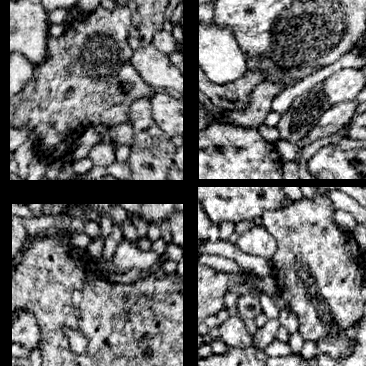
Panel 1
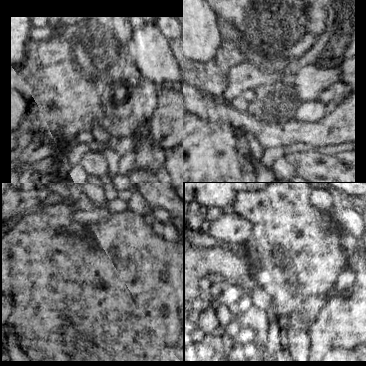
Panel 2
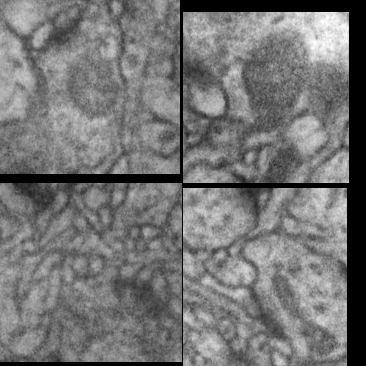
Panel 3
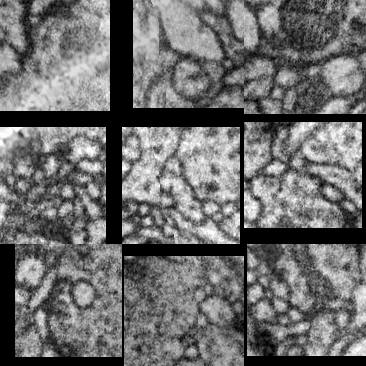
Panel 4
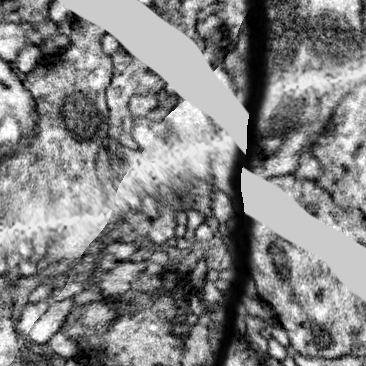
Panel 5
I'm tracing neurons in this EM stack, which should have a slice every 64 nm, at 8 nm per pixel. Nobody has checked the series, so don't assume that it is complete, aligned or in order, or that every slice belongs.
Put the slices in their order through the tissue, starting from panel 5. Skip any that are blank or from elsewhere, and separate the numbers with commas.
5, 3, 4, 1, 2

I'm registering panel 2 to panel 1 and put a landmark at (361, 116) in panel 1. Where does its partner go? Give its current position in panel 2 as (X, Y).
(326, 121)

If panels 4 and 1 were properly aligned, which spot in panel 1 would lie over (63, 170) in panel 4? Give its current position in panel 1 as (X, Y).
(75, 172)

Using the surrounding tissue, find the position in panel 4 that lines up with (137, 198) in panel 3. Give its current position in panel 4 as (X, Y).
(139, 176)

